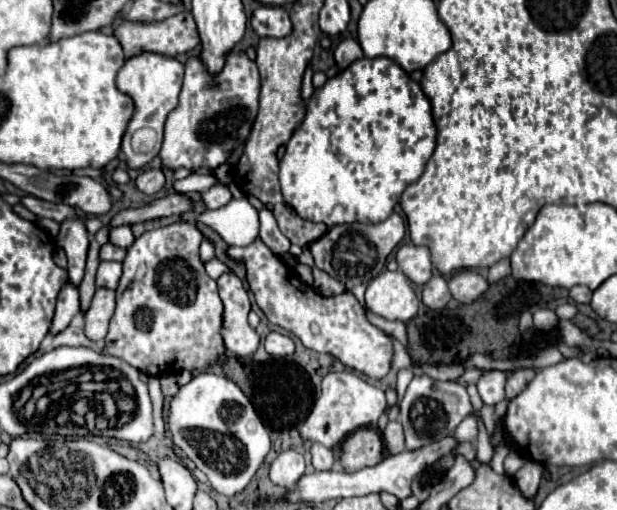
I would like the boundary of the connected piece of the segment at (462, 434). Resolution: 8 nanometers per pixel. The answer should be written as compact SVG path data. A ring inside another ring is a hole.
M467 415L467 417L459 423L459 427L455 429L453 437L455 437L459 443L463 443L463 441L475 441L475 439L477 439L477 421L475 421L475 417L473 417L473 415Z

